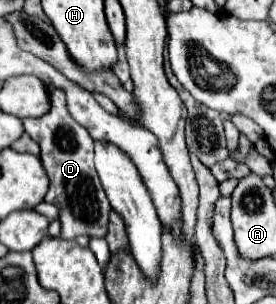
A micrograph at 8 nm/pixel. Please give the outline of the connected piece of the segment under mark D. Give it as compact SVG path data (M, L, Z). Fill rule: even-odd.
M55 89L51 93L51 109L39 119L23 119L25 133L39 143L41 163L49 175L49 191L45 195L47 203L53 203L59 209L61 221L61 239L75 239L79 235L87 237L105 237L109 223L109 199L101 187L99 175L93 167L93 139L89 131L75 123L67 111L65 91Z

